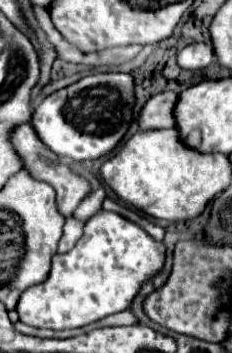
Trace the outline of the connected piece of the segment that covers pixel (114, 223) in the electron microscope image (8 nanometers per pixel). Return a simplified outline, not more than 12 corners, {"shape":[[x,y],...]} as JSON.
{"shape":[[100,210],[20,322],[66,330],[128,310],[164,244]]}

